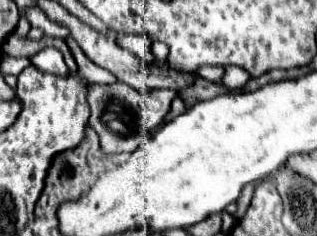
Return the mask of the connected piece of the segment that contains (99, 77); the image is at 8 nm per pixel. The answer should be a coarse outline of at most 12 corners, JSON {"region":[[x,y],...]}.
{"region":[[73,37],[65,43],[73,53],[81,77],[93,83],[115,81],[107,69],[85,57]]}

